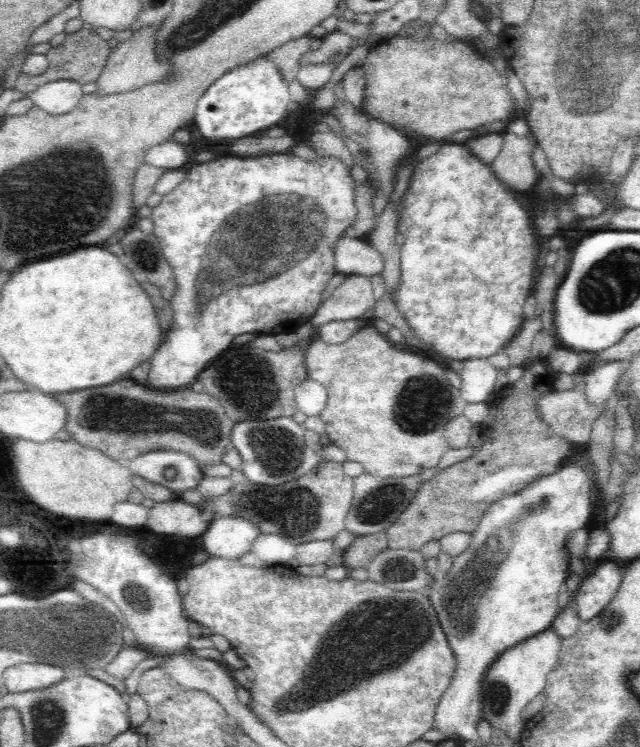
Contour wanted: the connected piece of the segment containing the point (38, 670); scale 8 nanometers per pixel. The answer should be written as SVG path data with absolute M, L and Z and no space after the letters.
M21 663L3 674L9 693L43 690L66 679L66 672L58 666L40 663Z

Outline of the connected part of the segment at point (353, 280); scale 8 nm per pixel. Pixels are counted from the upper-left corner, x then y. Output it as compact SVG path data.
M347 275L310 318L317 328L336 320L358 319L375 304L373 285L368 277Z

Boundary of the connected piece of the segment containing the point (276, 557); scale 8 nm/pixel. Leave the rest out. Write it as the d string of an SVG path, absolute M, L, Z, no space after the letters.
M260 533L251 551L260 560L264 560L268 565L284 565L291 558L295 558L297 545L283 539L281 536L268 533Z

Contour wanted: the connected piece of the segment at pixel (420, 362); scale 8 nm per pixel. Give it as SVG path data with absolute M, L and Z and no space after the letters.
M372 324L359 328L348 340L340 344L328 344L320 338L313 337L306 348L304 354L304 363L306 363L307 378L319 382L326 388L327 404L324 410L319 414L321 420L325 424L325 432L330 437L330 440L337 448L346 454L346 460L360 462L363 470L369 475L386 477L401 477L412 476L421 473L424 468L432 468L437 466L439 460L450 449L447 440L445 439L446 423L455 416L462 414L465 406L469 403L464 400L459 389L451 385L451 382L446 376L446 369L435 361L424 358L420 352L414 352L401 348L396 350L393 342L386 335L378 332Z

